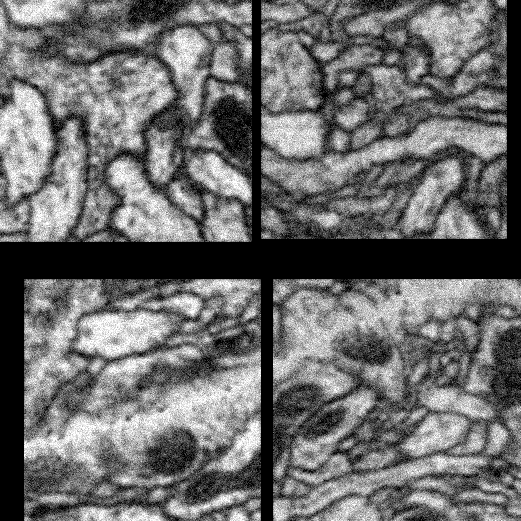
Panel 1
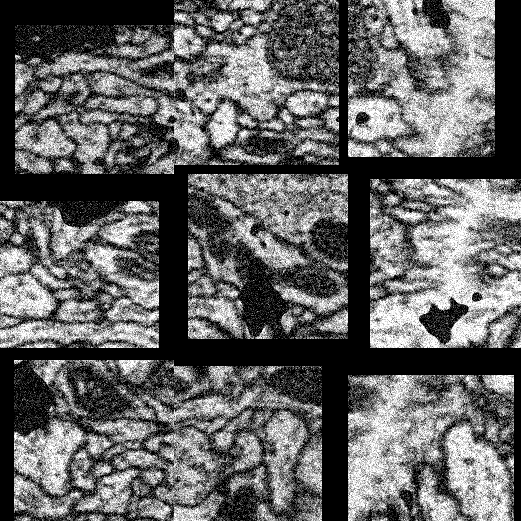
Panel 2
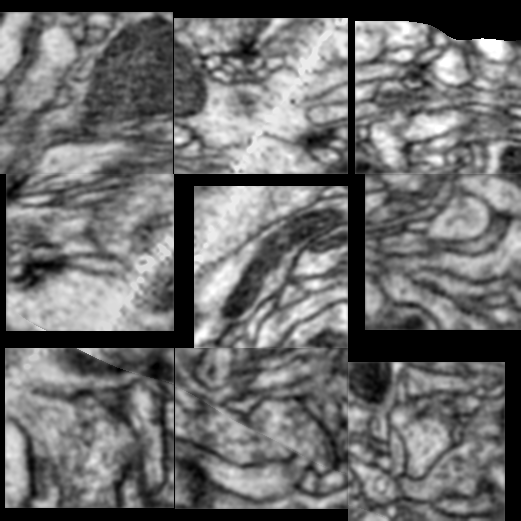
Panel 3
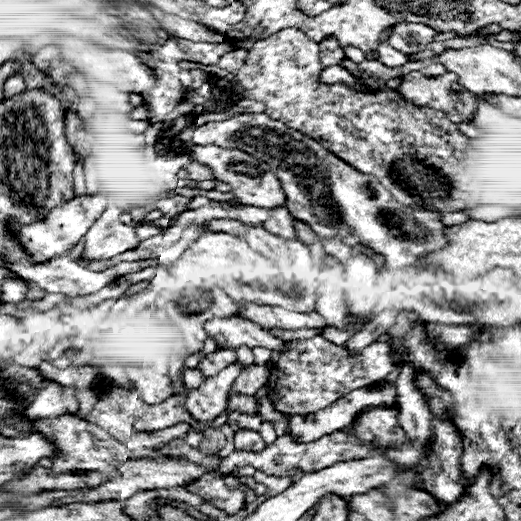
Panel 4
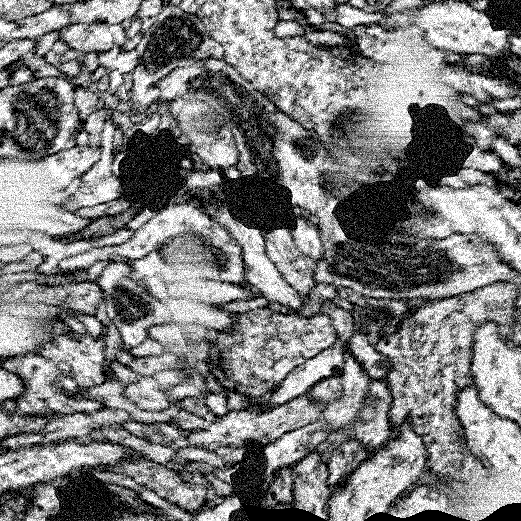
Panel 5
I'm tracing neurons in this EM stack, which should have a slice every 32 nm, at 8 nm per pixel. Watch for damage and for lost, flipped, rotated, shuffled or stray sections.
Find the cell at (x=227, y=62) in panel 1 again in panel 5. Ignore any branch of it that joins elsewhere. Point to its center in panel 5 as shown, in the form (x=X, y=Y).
(x=252, y=364)

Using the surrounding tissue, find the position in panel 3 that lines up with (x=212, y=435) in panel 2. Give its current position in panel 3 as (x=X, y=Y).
(x=244, y=416)

